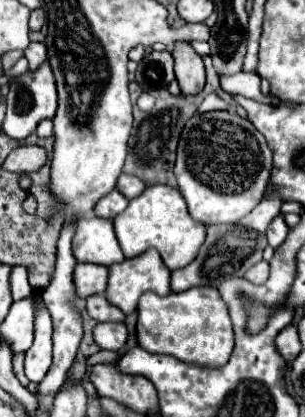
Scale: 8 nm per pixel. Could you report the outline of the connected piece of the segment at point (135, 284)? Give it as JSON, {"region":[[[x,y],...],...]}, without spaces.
{"region":[[[149,249],[143,255],[137,255],[133,259],[125,259],[123,263],[115,263],[109,267],[109,283],[107,283],[105,297],[109,299],[109,303],[119,307],[125,315],[129,315],[137,309],[137,301],[145,291],[155,291],[157,295],[169,295],[171,293],[169,269],[155,249]]]}

